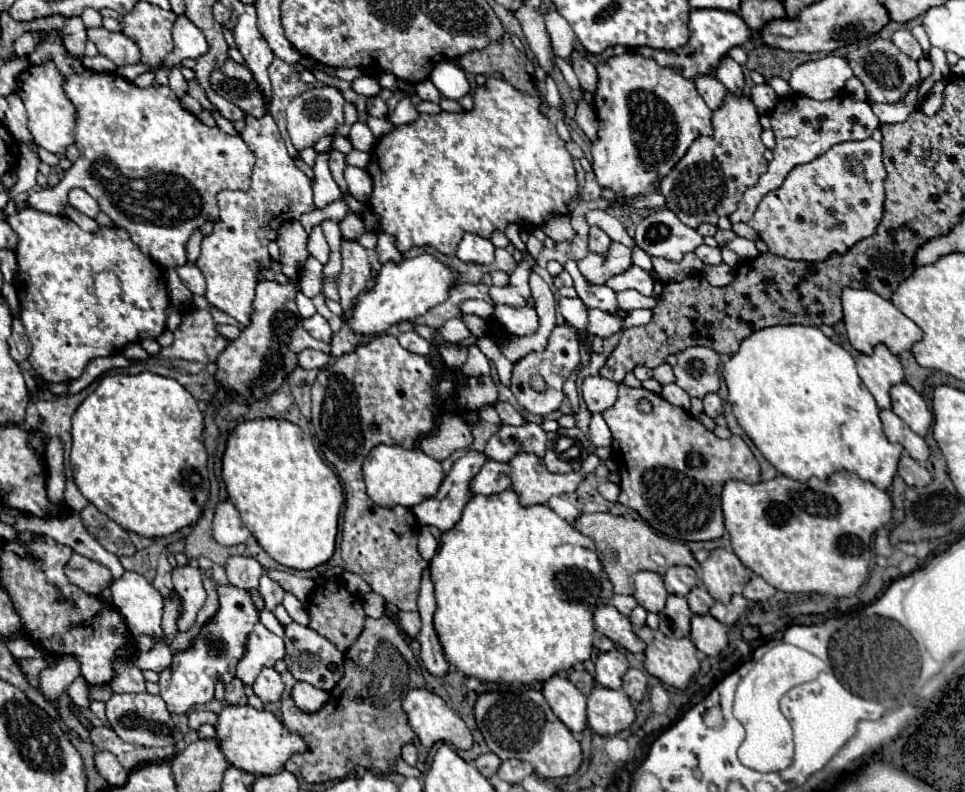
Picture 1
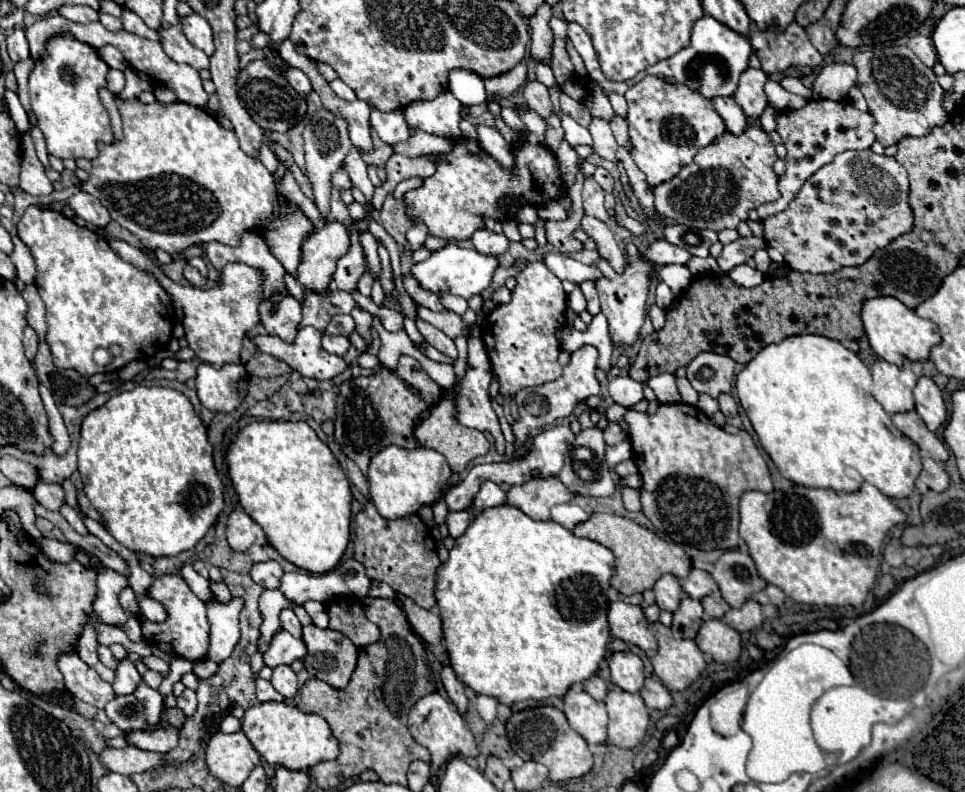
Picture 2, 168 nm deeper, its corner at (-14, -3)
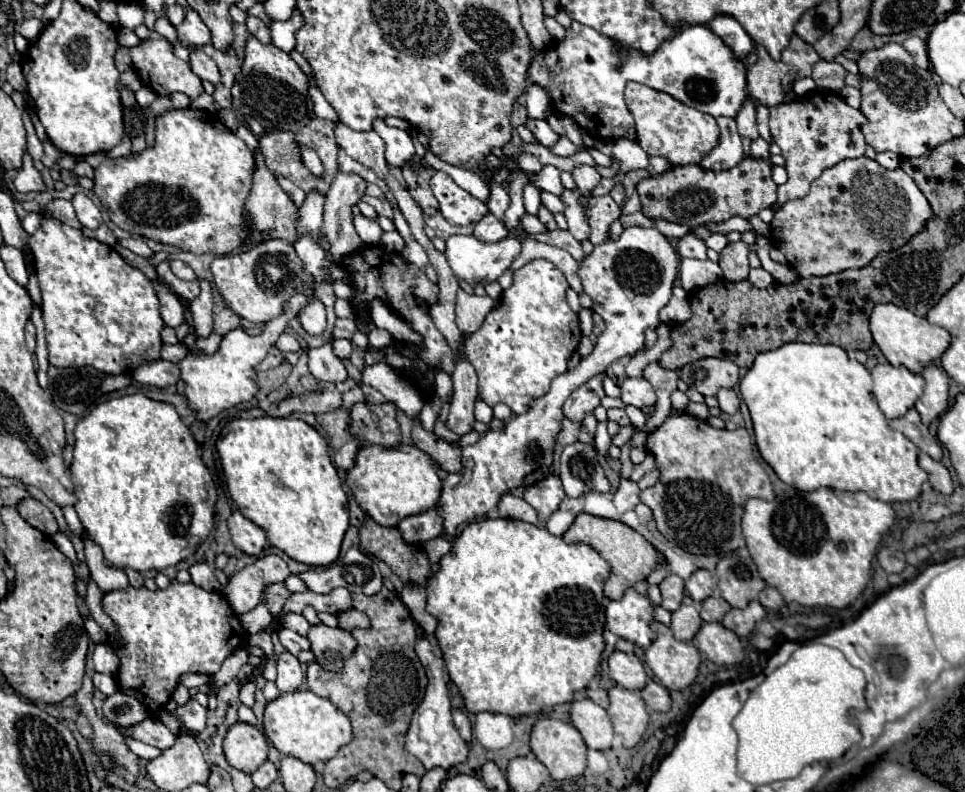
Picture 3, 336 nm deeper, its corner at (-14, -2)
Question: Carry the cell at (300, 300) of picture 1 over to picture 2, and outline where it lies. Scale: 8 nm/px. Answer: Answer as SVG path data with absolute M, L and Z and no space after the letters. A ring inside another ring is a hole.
M285 273L285 283L286 283L286 288L288 289L290 295L297 299L301 304L305 300L304 294L303 294L303 289L301 285L291 277L288 273Z

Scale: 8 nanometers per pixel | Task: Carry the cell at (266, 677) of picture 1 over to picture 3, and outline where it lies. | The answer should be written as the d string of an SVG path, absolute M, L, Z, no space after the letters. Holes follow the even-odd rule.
M283 652L277 664L277 680L275 680L277 688L281 692L295 692L301 688L303 680L305 680L305 672L299 660L293 654Z

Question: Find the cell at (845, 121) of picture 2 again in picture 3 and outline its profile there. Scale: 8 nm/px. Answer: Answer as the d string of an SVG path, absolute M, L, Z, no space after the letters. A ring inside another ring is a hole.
M817 90L807 98L795 98L789 104L773 106L769 116L769 128L773 142L781 148L789 180L779 186L775 208L781 208L789 200L803 198L815 178L825 168L835 166L845 158L859 158L865 154L867 142L861 134L861 124L867 122L861 110L851 108L839 94Z

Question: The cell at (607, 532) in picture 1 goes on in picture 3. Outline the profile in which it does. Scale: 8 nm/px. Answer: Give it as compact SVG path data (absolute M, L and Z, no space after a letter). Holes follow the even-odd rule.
M579 514L577 520L571 524L571 528L563 534L563 540L589 544L611 564L611 568L613 568L611 578L603 586L605 596L611 600L623 598L627 588L633 588L637 582L645 580L659 564L665 562L663 554L643 534L639 534L637 530L633 530L631 526L627 526L619 520L607 520L607 518L599 518L599 516L591 516L591 514Z

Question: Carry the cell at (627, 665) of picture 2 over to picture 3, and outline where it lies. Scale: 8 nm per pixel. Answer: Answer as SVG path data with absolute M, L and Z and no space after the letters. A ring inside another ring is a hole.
M619 650L609 656L609 678L627 690L641 690L647 682L643 662L635 654Z

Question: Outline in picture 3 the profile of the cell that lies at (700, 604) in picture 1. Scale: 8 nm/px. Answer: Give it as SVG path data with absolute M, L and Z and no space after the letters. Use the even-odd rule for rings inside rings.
M709 596L703 600L703 612L701 612L701 618L705 622L721 622L723 620L723 614L729 612L731 606L721 598L721 596Z

